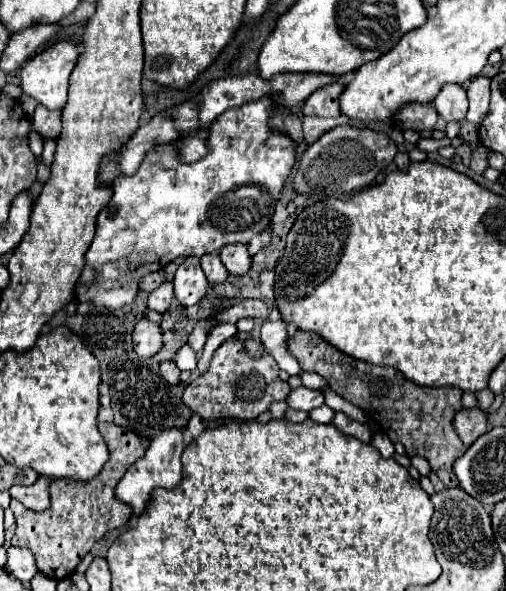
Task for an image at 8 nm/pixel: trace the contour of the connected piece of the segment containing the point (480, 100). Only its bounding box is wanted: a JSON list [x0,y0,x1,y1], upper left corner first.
[468,77,490,125]

